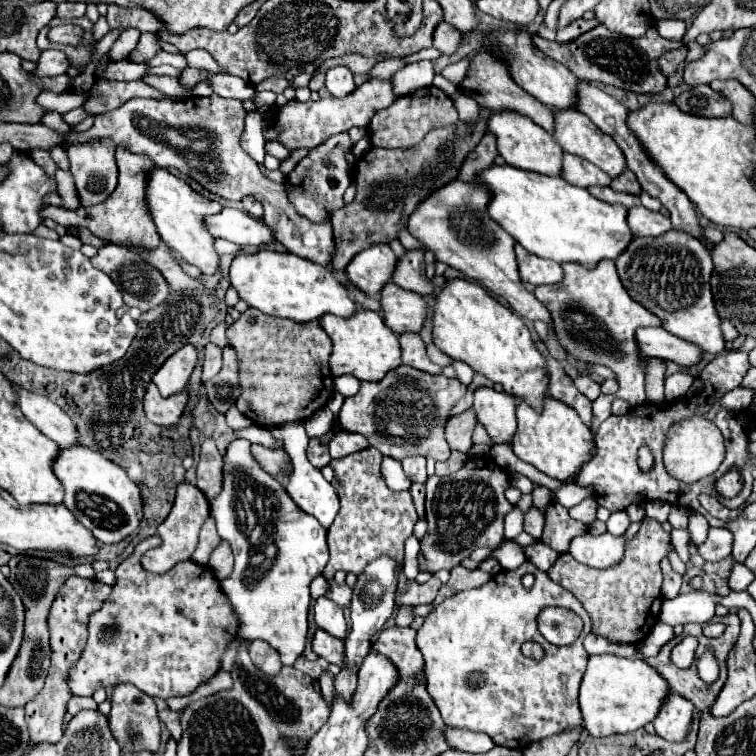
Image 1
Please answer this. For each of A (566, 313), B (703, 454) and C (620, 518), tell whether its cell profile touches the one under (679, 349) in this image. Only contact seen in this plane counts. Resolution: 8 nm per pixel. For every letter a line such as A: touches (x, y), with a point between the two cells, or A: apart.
A: touches (635, 338)
B: apart
C: apart

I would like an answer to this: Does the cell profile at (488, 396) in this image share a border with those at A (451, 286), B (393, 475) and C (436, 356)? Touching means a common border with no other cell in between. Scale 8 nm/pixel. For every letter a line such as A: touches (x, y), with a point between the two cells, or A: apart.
A: touches (508, 392)
B: apart
C: apart

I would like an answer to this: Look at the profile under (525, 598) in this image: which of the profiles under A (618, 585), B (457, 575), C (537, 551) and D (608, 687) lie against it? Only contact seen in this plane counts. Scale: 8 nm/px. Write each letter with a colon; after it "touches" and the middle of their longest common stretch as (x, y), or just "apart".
A: touches (575, 597)
B: touches (464, 590)
C: touches (536, 566)
D: touches (578, 692)

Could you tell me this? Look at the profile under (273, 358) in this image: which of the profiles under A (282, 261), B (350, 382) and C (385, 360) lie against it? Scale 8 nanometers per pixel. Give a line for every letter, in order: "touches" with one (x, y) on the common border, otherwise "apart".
A: touches (281, 317)
B: touches (333, 384)
C: touches (331, 346)

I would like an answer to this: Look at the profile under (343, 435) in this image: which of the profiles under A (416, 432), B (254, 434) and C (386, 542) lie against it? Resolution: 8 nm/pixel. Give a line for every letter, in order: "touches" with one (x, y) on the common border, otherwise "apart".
A: touches (354, 432)
B: apart
C: touches (349, 454)

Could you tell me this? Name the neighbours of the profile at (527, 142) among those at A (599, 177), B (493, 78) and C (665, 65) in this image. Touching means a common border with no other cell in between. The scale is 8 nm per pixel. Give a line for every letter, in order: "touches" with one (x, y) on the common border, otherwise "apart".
A: touches (562, 163)
B: touches (524, 115)
C: apart

